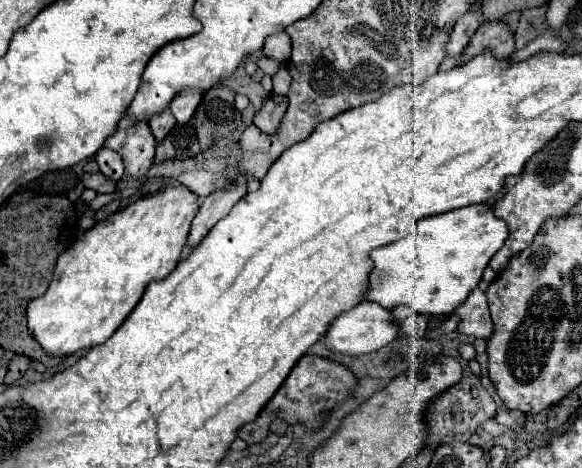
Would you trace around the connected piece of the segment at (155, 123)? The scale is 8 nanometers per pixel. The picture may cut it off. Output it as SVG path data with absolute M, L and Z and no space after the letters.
M167 108L167 110L163 110L163 114L155 116L155 120L149 120L149 126L151 126L151 132L153 132L155 140L161 142L169 134L169 130L175 126L175 118L171 116L171 112Z

